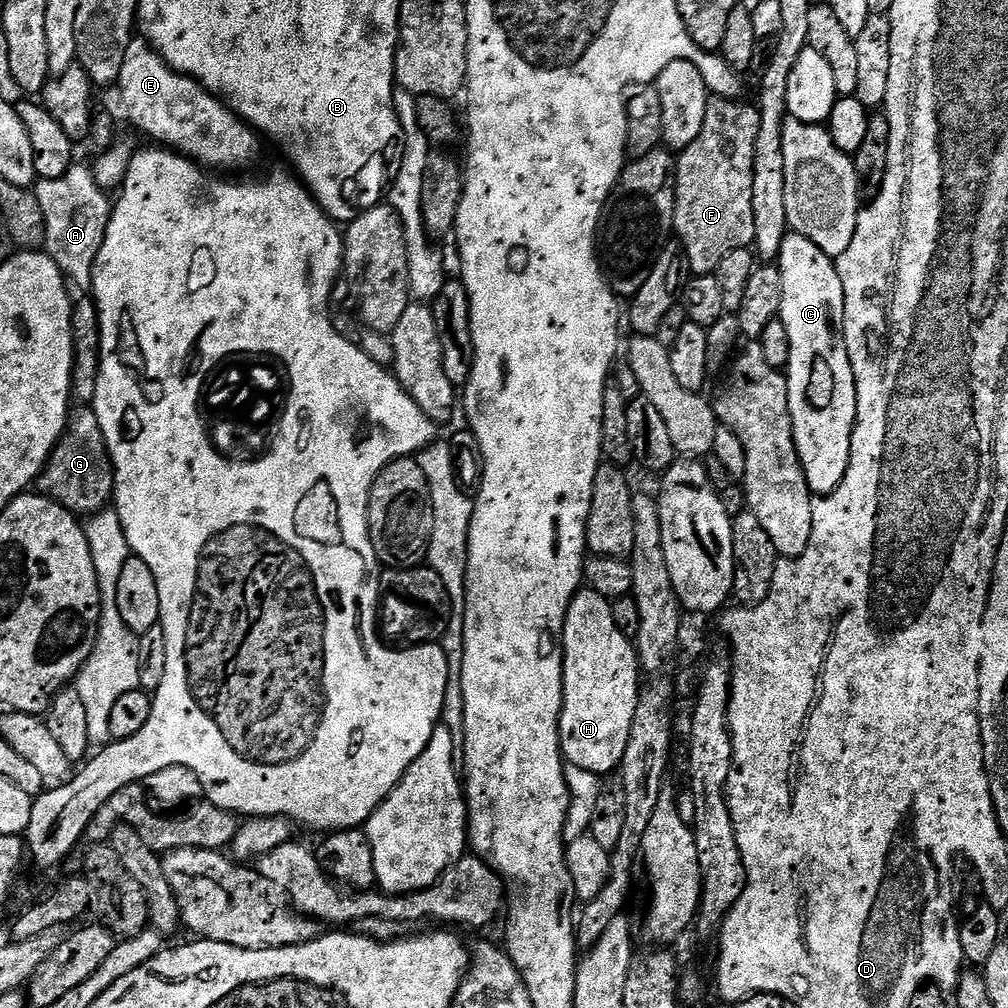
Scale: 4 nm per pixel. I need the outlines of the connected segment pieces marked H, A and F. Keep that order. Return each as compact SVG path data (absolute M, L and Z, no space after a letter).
M584 586L576 593L576 597L572 599L572 605L568 607L568 613L564 619L564 709L560 715L560 750L569 764L581 767L582 770L588 770L597 774L605 774L604 772L615 773L619 769L622 758L626 754L626 742L630 742L630 726L634 722L634 714L638 702L642 698L642 687L640 688L640 676L642 677L642 669L640 666L640 657L637 653L635 643L626 638L626 634L622 634L622 630L618 630L618 626L614 622L614 614L612 613L612 601L607 600L602 595L596 593L592 588Z
M74 166L62 178L40 180L34 188L44 215L46 251L56 265L64 271L65 280L84 290L91 289L96 259L106 238L108 220L113 205L108 204L109 193L98 186L95 171L91 167Z
M709 99L708 109L706 110L706 122L702 126L702 134L698 134L698 138L694 138L694 142L690 142L690 146L686 146L682 149L676 161L674 236L679 244L684 247L684 258L688 261L689 269L698 276L706 276L715 273L716 267L720 265L722 258L726 258L726 254L730 254L730 250L749 247L756 238L754 232L754 146L758 142L760 109L753 105L751 108L750 105L744 103L745 102L741 102L740 100Z

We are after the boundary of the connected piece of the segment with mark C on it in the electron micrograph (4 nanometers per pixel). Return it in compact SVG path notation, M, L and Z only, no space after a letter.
M789 231L782 242L778 267L782 274L782 306L778 318L786 326L786 338L790 338L790 358L786 375L794 446L798 450L808 489L816 496L829 496L831 492L838 490L842 478L846 478L846 470L850 466L852 435L856 425L856 383L854 370L850 366L850 354L844 341L842 278L838 278L833 257L818 250L818 246L810 242L810 238L793 231Z

